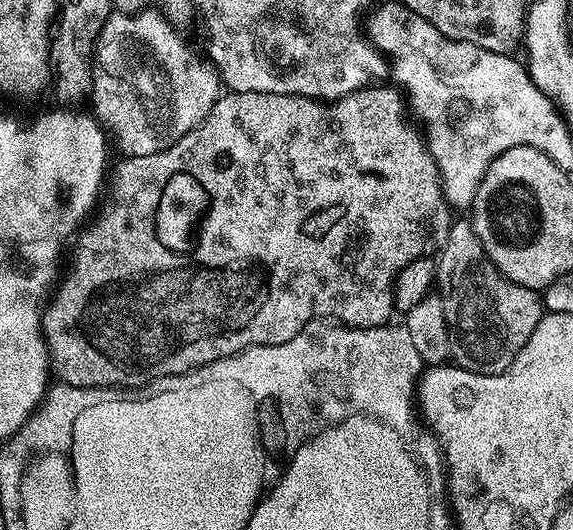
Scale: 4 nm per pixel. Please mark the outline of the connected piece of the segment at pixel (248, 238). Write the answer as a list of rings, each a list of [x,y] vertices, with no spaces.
[[[374,84],[365,87],[364,90],[357,90],[348,94],[346,98],[338,99],[332,104],[322,104],[320,101],[311,98],[300,98],[296,94],[271,94],[269,92],[232,92],[222,93],[217,99],[213,110],[199,125],[191,128],[187,136],[183,136],[171,148],[163,152],[155,152],[151,156],[128,156],[122,157],[121,163],[117,166],[117,172],[112,173],[111,186],[113,182],[113,199],[109,207],[98,218],[97,224],[82,238],[77,248],[77,259],[73,262],[73,268],[68,269],[67,275],[56,289],[51,303],[46,307],[43,315],[43,329],[45,332],[45,344],[49,348],[49,360],[51,370],[57,374],[62,383],[66,386],[82,386],[83,388],[140,388],[156,378],[166,378],[176,374],[185,374],[189,370],[197,370],[201,366],[211,364],[220,358],[226,358],[232,354],[238,354],[248,346],[274,346],[291,340],[309,322],[314,320],[336,320],[347,326],[383,326],[390,321],[389,318],[395,314],[393,304],[393,286],[397,283],[397,274],[407,268],[417,258],[427,258],[436,255],[441,246],[447,240],[449,230],[454,224],[455,214],[451,209],[449,201],[445,199],[445,189],[441,186],[441,172],[437,162],[433,159],[433,153],[429,151],[428,141],[409,123],[410,111],[407,109],[407,98],[396,85]]]

